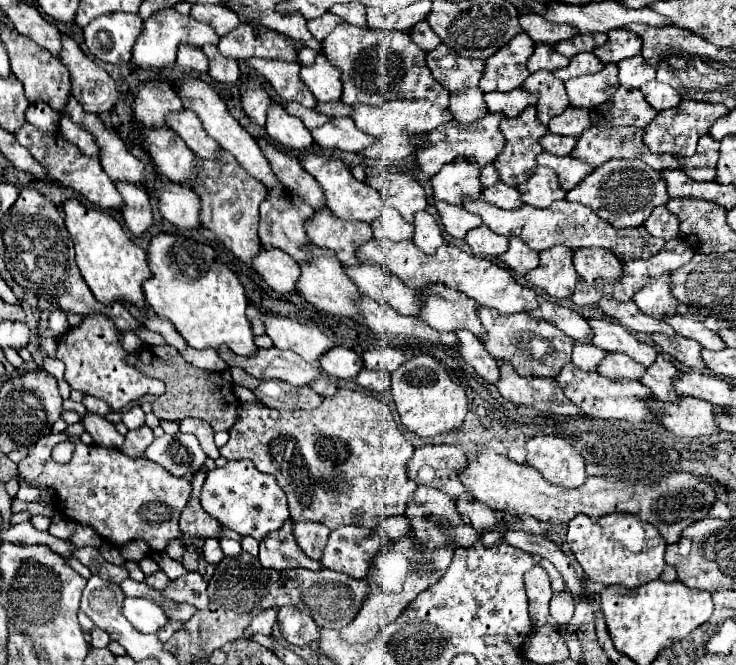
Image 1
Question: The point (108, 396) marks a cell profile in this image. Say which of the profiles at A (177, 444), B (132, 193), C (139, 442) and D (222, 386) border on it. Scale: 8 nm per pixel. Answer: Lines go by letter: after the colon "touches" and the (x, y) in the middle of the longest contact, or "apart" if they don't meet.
A: apart
B: apart
C: apart
D: touches (152, 377)

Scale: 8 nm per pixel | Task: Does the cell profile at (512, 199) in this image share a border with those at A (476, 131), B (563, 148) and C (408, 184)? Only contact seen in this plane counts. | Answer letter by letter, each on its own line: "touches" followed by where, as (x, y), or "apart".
A: apart
B: apart
C: apart

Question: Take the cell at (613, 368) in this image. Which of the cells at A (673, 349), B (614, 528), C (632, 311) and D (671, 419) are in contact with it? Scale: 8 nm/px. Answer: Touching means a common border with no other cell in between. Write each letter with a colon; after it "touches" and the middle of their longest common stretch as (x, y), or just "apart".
A: apart
B: apart
C: apart
D: apart

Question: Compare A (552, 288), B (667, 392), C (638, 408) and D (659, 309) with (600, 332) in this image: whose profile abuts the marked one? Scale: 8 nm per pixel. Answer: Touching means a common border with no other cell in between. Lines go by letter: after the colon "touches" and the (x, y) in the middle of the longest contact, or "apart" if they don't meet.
A: apart
B: touches (654, 361)
C: apart
D: apart

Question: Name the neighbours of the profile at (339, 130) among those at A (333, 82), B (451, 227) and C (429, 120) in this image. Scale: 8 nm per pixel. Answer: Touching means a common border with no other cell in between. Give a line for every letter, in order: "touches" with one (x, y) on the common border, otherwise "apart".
A: apart
B: apart
C: touches (363, 133)

